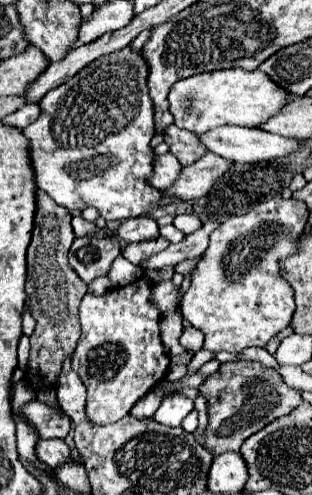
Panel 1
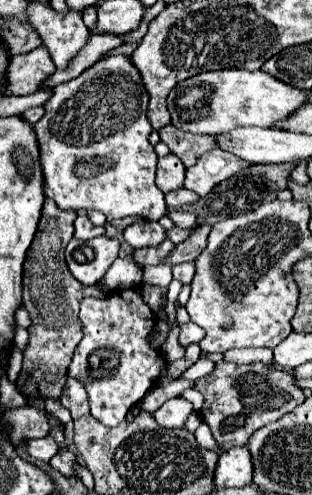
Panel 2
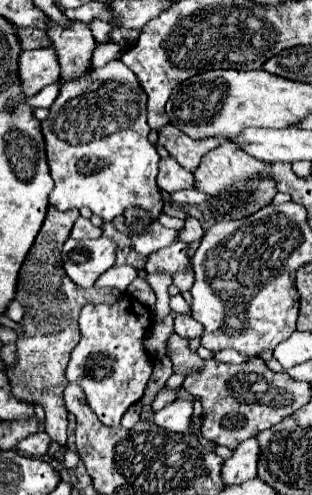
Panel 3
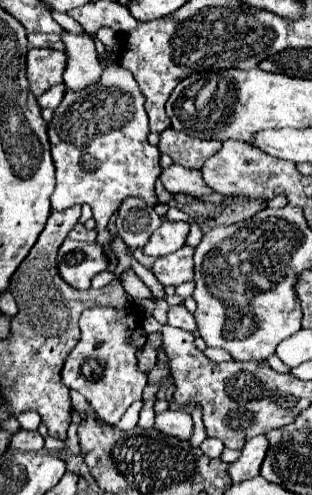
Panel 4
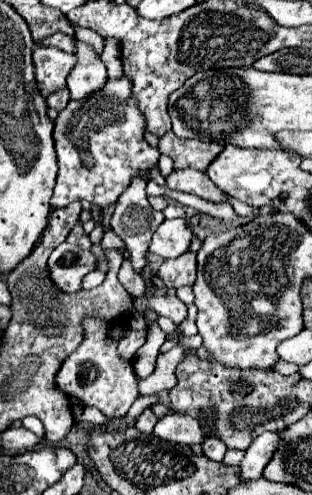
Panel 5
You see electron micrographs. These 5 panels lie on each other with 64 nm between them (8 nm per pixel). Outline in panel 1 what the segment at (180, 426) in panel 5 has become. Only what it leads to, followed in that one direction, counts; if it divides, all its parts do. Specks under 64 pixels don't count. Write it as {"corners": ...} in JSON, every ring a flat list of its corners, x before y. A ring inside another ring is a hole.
{"corners":[[176,392,176,394,164,398,164,402,160,404,160,408,154,414,154,420,164,426,180,426,192,408,194,408,194,402,190,398,186,398,184,394]]}

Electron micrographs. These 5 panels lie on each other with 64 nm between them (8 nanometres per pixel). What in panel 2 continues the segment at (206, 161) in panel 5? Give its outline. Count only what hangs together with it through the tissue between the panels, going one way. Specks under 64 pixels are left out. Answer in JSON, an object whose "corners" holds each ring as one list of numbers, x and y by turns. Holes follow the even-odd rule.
{"corners":[[172,124,160,128,158,132,160,132,160,140,170,148,172,154,176,154,182,160,186,168,194,166,204,152,216,148,214,136,192,136]]}

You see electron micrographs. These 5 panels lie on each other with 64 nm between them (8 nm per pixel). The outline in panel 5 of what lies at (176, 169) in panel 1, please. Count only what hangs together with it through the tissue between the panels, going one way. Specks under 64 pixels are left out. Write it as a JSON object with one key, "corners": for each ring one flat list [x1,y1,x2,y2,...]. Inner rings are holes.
{"corners":[[174,170,168,178,166,178,166,186,170,190,182,190,194,196,200,196,204,200,210,202,228,202,230,196,226,192,222,192,204,172,200,170]]}

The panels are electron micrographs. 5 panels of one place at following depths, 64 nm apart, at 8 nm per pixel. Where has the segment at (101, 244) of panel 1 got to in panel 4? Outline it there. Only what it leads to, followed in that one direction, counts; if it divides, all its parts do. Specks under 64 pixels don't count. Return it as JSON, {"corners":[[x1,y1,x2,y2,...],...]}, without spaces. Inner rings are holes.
{"corners":[[66,238,58,248,58,272,60,278,76,290,88,290,90,278,106,270,108,262,98,244,86,244]]}

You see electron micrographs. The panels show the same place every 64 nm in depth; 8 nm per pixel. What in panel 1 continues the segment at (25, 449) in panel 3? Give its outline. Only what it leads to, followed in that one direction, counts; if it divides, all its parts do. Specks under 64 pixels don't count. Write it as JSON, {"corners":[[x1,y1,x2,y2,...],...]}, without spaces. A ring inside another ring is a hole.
{"corners":[[60,438,38,440,36,442,36,456,38,456,40,462,48,464,50,468,56,468,56,466,60,466,60,464,64,464,72,458,66,442,60,440]]}

